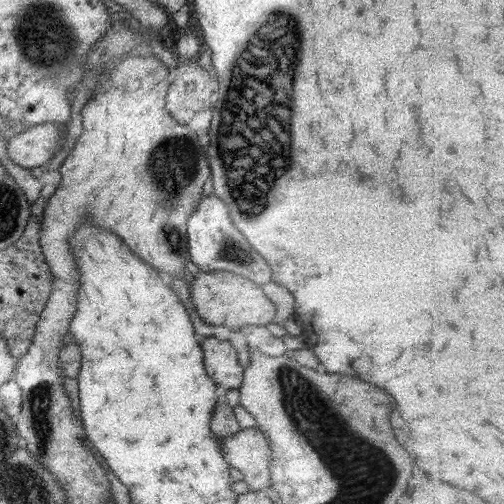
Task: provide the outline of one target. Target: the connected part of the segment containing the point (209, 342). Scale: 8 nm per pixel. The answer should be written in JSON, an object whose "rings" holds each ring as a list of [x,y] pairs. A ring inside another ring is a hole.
{"rings":[[[208,336],[203,340],[201,347],[204,351],[206,372],[216,386],[223,386],[227,390],[242,386],[244,369],[230,341]]]}

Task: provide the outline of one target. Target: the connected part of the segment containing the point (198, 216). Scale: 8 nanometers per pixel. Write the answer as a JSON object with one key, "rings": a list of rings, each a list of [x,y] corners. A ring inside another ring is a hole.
{"rings":[[[216,196],[204,198],[196,207],[196,212],[188,218],[186,226],[188,254],[200,271],[228,271],[259,285],[266,284],[272,278],[270,266],[256,250],[252,250],[252,246],[242,236],[242,232],[236,230],[236,226],[230,220],[228,208],[220,198]]]}

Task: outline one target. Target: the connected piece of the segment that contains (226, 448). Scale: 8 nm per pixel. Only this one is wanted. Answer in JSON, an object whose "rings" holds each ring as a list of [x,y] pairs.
{"rings":[[[255,426],[240,429],[238,433],[220,438],[226,462],[244,475],[244,482],[252,491],[271,488],[272,452],[268,438]]]}

